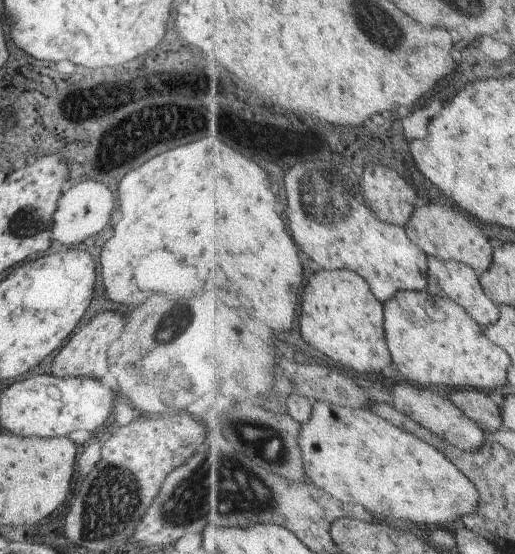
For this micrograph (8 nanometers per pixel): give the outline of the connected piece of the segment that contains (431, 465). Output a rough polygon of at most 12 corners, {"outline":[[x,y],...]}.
{"outline":[[315,401],[308,478],[415,524],[480,506],[452,460],[369,409]]}

